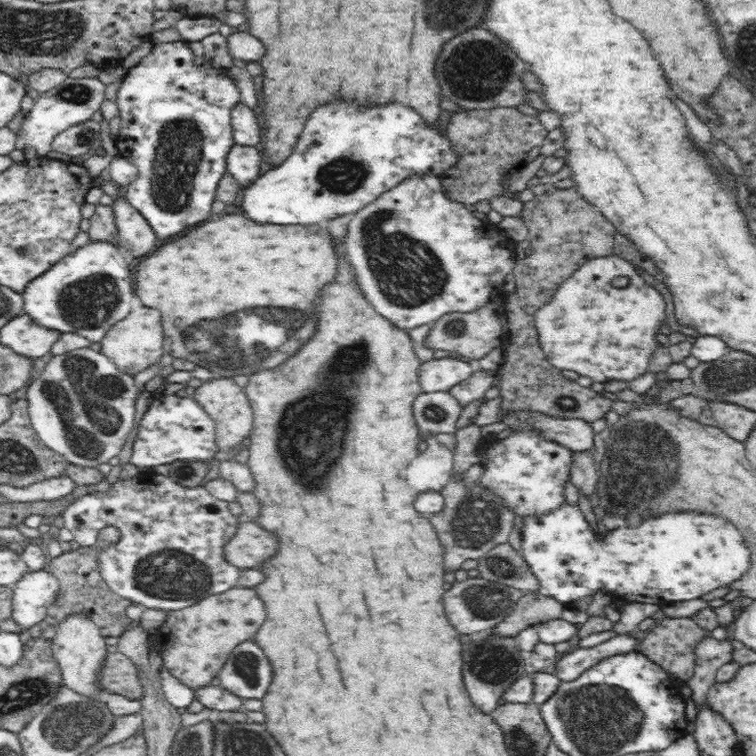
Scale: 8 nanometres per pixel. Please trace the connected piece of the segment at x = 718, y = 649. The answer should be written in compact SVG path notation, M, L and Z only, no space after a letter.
M711 636L701 640L696 648L696 657L698 657L695 666L694 676L687 680L687 686L692 690L691 701L696 707L696 713L704 709L706 690L715 680L715 672L726 662L734 658L734 648L730 640L717 640Z

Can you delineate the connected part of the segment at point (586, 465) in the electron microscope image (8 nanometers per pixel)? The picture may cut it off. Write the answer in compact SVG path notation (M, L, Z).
M589 450L574 452L574 460L570 466L570 482L578 490L579 496L592 498L597 488L599 471L593 454Z

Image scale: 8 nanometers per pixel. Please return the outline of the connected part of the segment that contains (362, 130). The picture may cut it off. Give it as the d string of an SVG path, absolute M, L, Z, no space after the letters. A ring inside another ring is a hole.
M344 96L332 98L326 104L318 104L306 118L304 130L300 132L298 144L290 156L276 166L268 166L268 172L262 174L256 184L244 190L242 206L248 216L260 224L322 224L338 216L356 214L367 204L374 202L384 192L392 190L404 180L434 176L444 178L460 164L461 154L446 134L443 125L440 128L428 124L414 108L408 108L398 102L388 104L360 104L358 100L348 100ZM328 174L338 174L334 180L328 180Z

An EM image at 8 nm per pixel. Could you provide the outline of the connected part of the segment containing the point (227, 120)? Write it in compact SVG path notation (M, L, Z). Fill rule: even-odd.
M187 41L153 44L148 54L122 76L115 102L120 115L120 133L114 136L117 154L137 169L137 178L128 184L122 198L144 217L157 241L180 236L210 218L218 184L227 173L228 153L235 146L232 112L244 104L229 69L196 56Z

